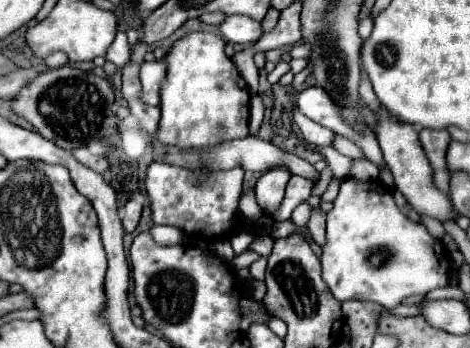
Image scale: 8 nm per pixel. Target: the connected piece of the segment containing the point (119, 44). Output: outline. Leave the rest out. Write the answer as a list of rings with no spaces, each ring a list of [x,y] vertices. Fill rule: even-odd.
[[[119,31],[117,37],[115,37],[115,41],[111,43],[111,47],[107,49],[107,61],[115,63],[117,67],[123,67],[131,59],[131,49],[133,49],[133,45],[127,41],[125,33]]]

